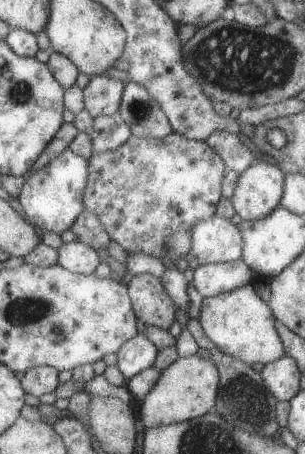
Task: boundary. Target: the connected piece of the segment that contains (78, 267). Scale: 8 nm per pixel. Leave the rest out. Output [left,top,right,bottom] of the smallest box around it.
[57,239,100,275]

